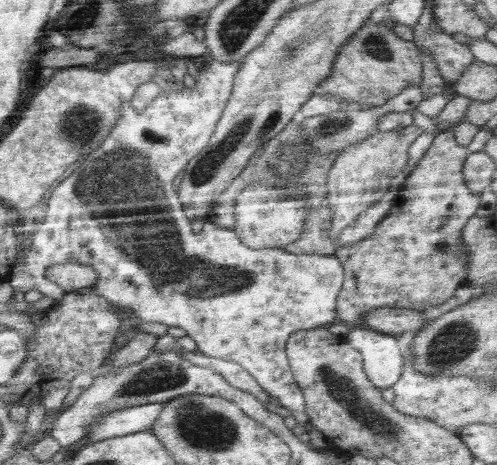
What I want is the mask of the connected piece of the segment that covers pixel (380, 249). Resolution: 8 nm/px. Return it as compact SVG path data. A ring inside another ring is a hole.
M451 130L435 135L422 160L406 178L395 197L389 214L377 224L374 232L344 248L336 248L334 256L344 265L345 281L337 298L337 319L351 327L361 326L362 318L385 307L426 310L444 304L457 288L469 284L469 251L462 245L462 233L469 220L481 209L480 198L466 185L463 170L469 157L467 148L457 143Z

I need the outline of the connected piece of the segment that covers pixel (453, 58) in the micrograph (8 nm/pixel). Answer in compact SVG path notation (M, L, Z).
M426 5L424 16L413 28L414 43L418 45L418 49L422 49L422 56L428 53L436 61L442 78L453 85L458 77L468 70L474 56L468 45L454 40L452 35L438 32L432 26L430 11L432 6Z

